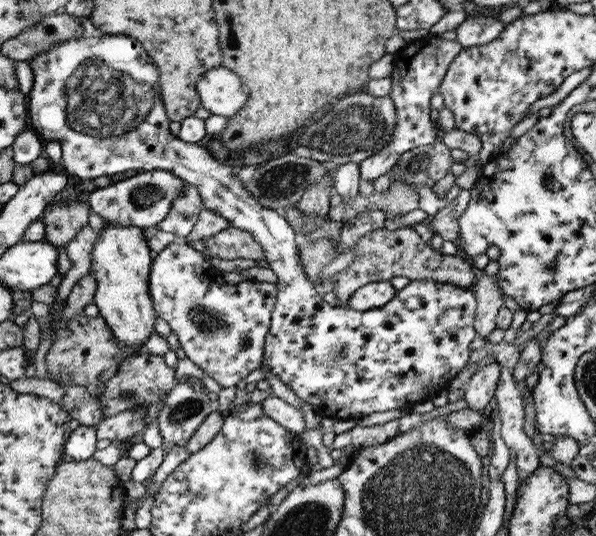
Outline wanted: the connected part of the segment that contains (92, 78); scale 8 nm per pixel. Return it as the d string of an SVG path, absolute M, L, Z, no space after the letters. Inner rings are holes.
M96 34L91 37L71 38L67 41L55 44L47 51L39 52L35 57L28 59L31 71L33 71L33 86L29 93L30 97L30 119L33 126L33 131L37 133L44 143L59 142L61 145L63 167L67 170L67 175L75 176L80 179L95 180L103 176L113 176L118 173L123 173L129 170L143 170L145 172L152 171L159 167L159 170L166 170L168 173L183 179L183 182L194 185L199 191L203 208L211 212L217 212L220 217L225 218L231 225L250 231L256 240L264 247L265 261L269 269L271 269L278 278L279 299L274 305L273 319L270 323L270 331L266 335L265 349L263 350L262 364L263 367L268 365L273 375L277 375L289 389L296 393L302 401L313 406L317 414L323 418L333 418L333 420L359 420L364 416L369 416L372 413L381 413L391 410L410 410L414 404L423 403L428 399L432 399L437 393L446 389L451 380L455 378L457 373L461 371L471 355L471 341L477 337L476 329L474 328L474 319L476 314L476 297L473 291L469 288L455 286L437 282L434 280L416 280L411 281L407 287L397 290L393 299L383 307L370 309L369 311L357 311L344 305L335 307L330 306L323 300L323 294L319 288L316 288L314 283L307 279L307 274L303 270L303 262L300 261L298 253L298 245L301 241L295 229L293 229L287 218L283 217L280 211L263 207L259 201L251 197L251 193L243 187L240 178L233 173L230 164L224 166L218 163L211 152L201 143L183 142L179 137L173 137L171 129L169 129L169 119L163 107L162 85L160 84L160 71L158 64L155 63L150 53L144 48L144 45L135 38L126 35L111 35L111 34Z

